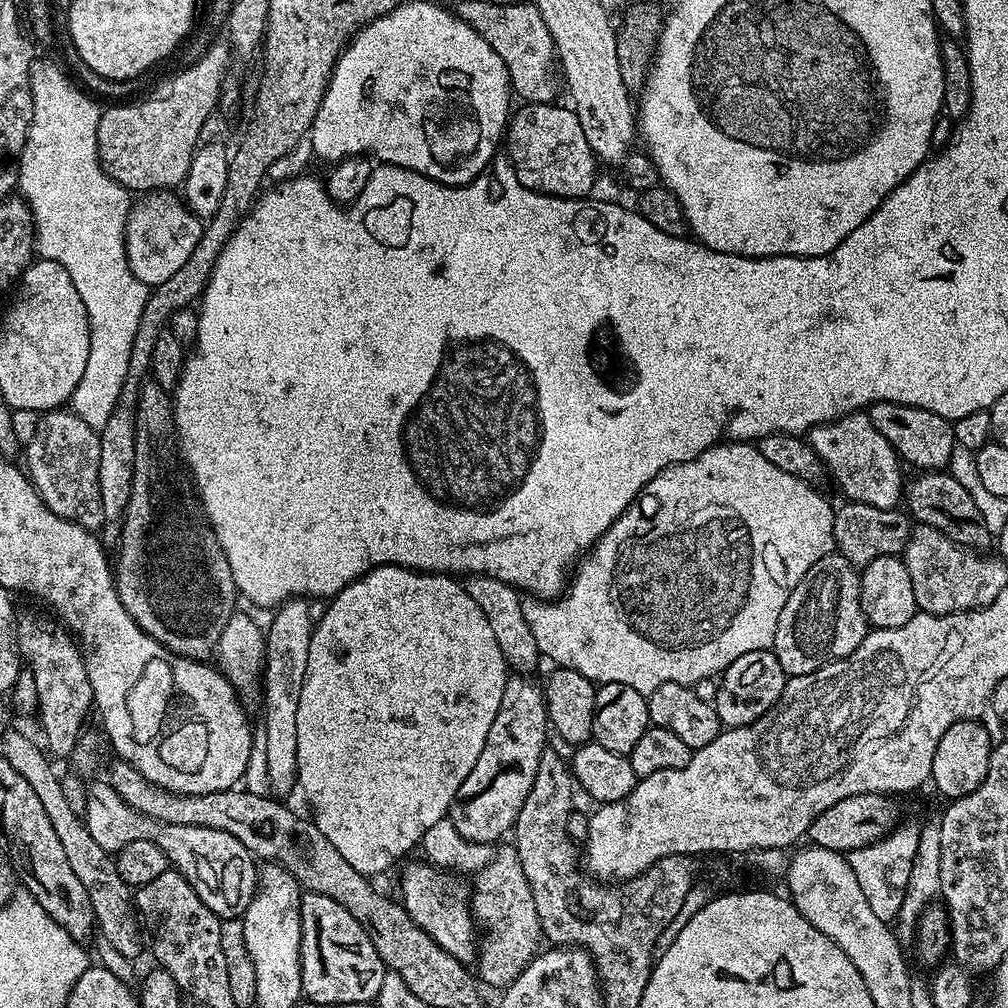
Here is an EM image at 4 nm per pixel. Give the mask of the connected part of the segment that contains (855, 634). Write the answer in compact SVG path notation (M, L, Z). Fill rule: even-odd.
M829 554L814 562L802 582L794 586L790 598L786 598L770 651L778 658L785 677L801 676L816 672L831 660L854 654L869 630L868 619L862 614L860 572L846 558Z

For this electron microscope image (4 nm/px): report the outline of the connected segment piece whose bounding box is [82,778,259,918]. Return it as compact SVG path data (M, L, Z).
M100 778L92 784L90 782L87 787L82 819L94 842L109 854L119 852L129 842L154 842L166 854L175 871L182 873L190 882L198 898L202 898L202 902L210 906L215 916L240 918L250 906L259 884L258 866L252 853L232 834L210 827L159 822L148 815L141 815L132 807L126 806L121 796L107 781Z

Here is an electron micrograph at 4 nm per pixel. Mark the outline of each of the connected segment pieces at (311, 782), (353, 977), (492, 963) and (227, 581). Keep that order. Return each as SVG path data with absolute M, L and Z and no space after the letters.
M383 564L371 568L354 583L346 586L339 594L331 597L325 616L314 624L310 654L306 658L306 678L298 698L298 750L296 751L296 778L299 791L304 791L308 804L312 807L310 818L326 834L326 839L363 876L376 878L379 872L392 868L412 847L421 843L423 835L430 826L447 817L458 794L458 786L466 782L466 774L474 770L482 746L486 746L486 734L498 718L498 706L502 706L502 690L510 675L508 659L494 638L486 614L478 610L478 602L466 594L463 583L448 574L435 572L416 572L413 568L403 568L397 564Z
M310 892L300 897L300 973L302 974L302 993L305 997L308 996L316 1004L369 1004L375 1001L376 996L382 990L382 982L385 974L384 963L382 958L378 958L378 951L374 948L374 943L367 936L366 930L357 922L346 910L345 906L339 905L333 898L326 898L326 894L318 894Z
M497 847L492 861L475 873L470 903L473 919L483 929L487 928L486 943L481 943L476 962L477 977L485 987L503 990L539 953L543 941L538 910L535 909L534 896L530 894L530 882L526 882L526 873L522 871L522 862L518 862L515 847Z
M154 382L141 383L140 397L136 403L132 489L128 505L124 508L118 541L120 553L116 560L114 556L114 579L122 606L126 606L130 618L138 622L147 636L154 638L162 647L169 648L173 656L204 662L215 653L216 643L226 628L226 622L237 611L238 593L234 576L230 574L230 564L226 562L216 533L204 519L197 497L186 483L186 472L178 459L177 448L169 393Z

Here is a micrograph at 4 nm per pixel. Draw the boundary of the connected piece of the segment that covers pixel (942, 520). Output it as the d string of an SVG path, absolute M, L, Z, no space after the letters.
M947 470L939 472L921 471L912 481L906 484L907 511L911 513L919 523L926 526L934 526L946 538L950 538L962 548L969 550L988 550L993 547L994 534L986 530L986 522L982 519L982 510L974 506L974 498L966 494L966 489L959 484L958 478L954 478Z

